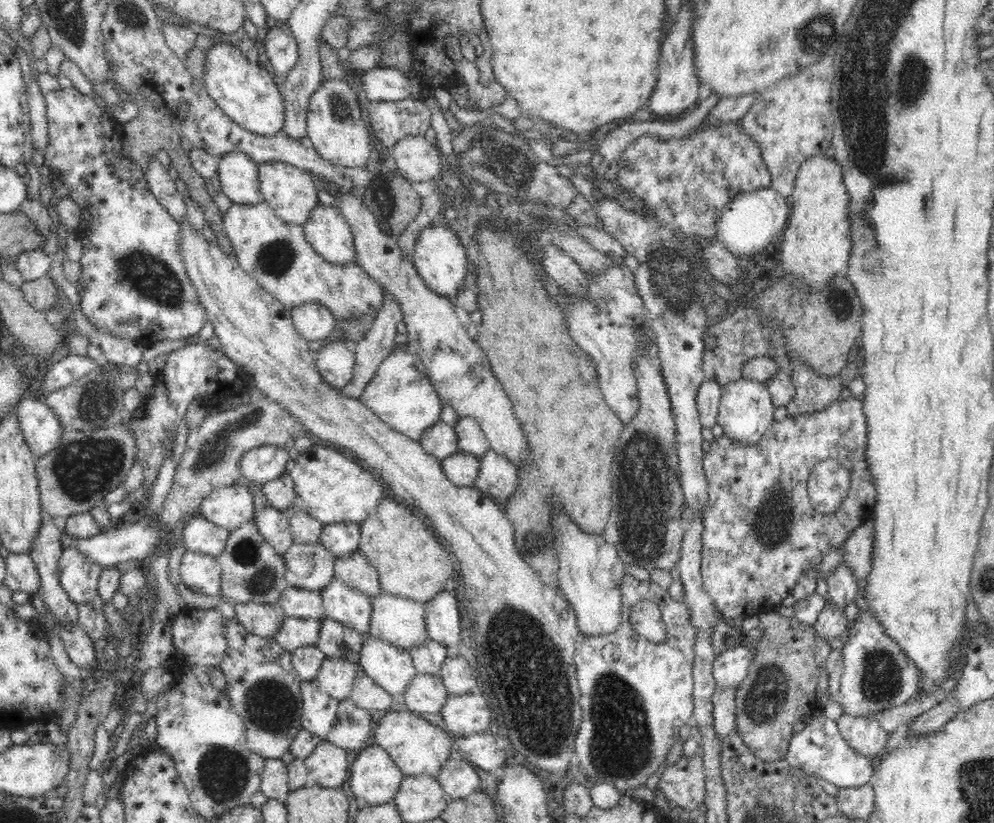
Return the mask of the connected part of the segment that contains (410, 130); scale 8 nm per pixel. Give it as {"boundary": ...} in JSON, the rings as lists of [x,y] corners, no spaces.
{"boundary":[[[422,98],[396,102],[370,101],[370,128],[378,140],[391,150],[400,140],[424,133],[431,127],[432,114]]]}

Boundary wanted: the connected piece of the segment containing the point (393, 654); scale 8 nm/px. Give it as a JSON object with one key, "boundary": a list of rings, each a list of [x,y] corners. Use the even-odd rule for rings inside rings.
{"boundary":[[[364,634],[359,650],[359,664],[370,678],[373,678],[386,692],[392,696],[402,695],[412,677],[417,673],[413,658],[408,649],[394,646],[370,634]]]}

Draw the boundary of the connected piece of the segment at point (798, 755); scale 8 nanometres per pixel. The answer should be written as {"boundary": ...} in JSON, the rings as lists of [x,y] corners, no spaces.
{"boundary":[[[822,712],[819,717],[811,718],[802,730],[791,736],[784,758],[792,768],[822,778],[838,788],[857,787],[868,783],[877,763],[876,759],[866,758],[853,748],[848,748],[848,743],[841,737],[837,721],[826,718]]]}

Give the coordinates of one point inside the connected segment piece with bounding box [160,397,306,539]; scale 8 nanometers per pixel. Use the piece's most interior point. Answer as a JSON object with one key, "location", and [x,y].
{"location":[214,449]}

